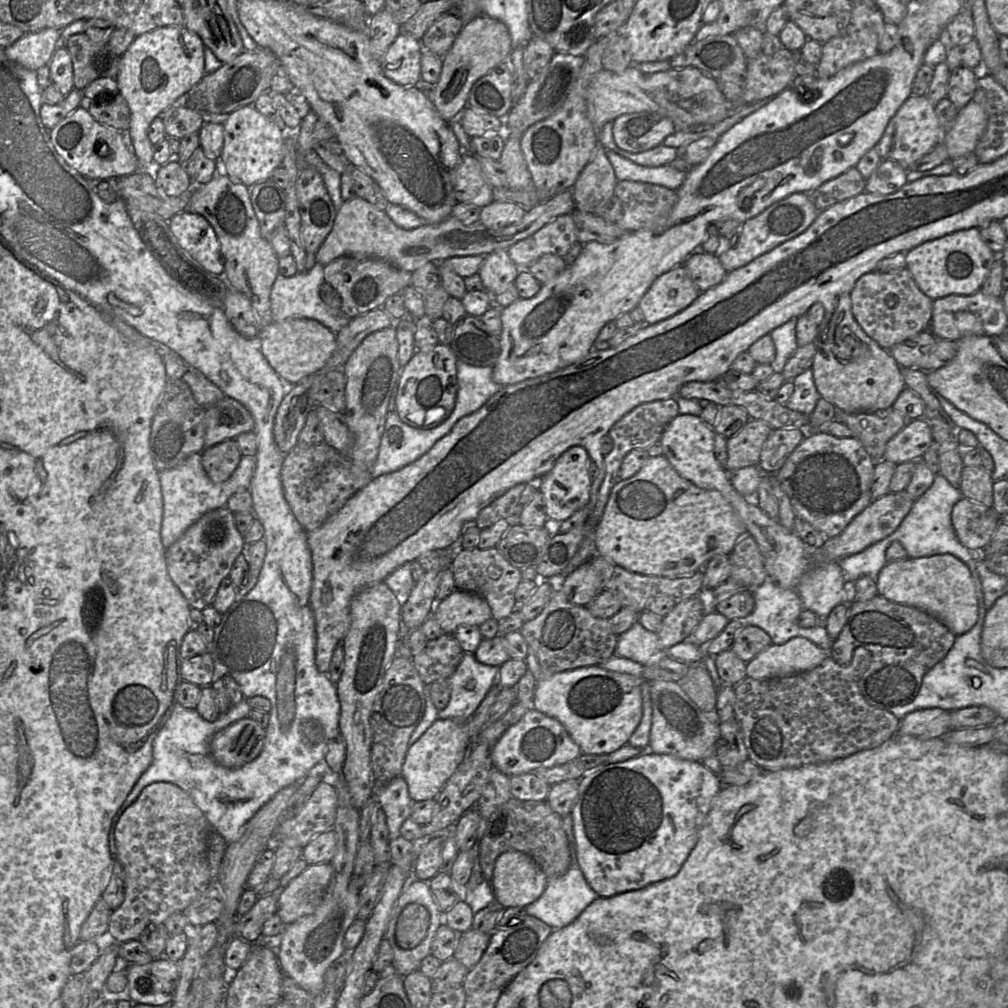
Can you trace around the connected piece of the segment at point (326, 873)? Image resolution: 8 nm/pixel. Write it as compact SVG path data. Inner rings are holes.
M331 863L308 865L287 887L277 893L275 914L284 926L315 911L327 893L332 872Z

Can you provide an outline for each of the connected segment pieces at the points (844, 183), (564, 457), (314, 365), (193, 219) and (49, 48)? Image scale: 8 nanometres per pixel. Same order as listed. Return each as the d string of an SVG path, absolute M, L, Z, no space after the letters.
M856 167L828 180L808 193L819 212L865 192L866 180Z
M571 447L558 458L553 468L536 483L538 490L543 495L545 511L551 526L567 520L589 503L592 483L588 471L590 461L592 460L583 447Z
M308 318L273 321L261 329L258 337L264 357L288 385L296 385L324 368L336 349L336 333L317 320Z
M185 209L169 220L169 226L182 249L210 273L223 276L220 243L213 227L204 216Z
M44 28L37 32L25 33L11 45L5 47L6 55L22 66L38 70L49 65L59 45L62 29Z

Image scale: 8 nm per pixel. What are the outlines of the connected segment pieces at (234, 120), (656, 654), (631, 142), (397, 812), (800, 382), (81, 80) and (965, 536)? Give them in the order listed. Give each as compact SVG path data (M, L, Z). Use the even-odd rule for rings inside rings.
M253 105L240 107L229 113L222 124L224 141L219 158L224 163L225 173L247 187L269 180L273 170L282 165L284 139L288 131L261 114Z
M636 621L629 630L619 635L615 655L645 666L665 656L665 649L656 633L646 630Z
M656 112L621 115L613 121L613 138L619 148L630 153L641 153L661 145L664 139L676 132L671 119Z
M399 776L393 779L384 788L377 790L373 797L386 815L389 831L389 841L400 836L400 828L405 820L410 817L414 801L409 796L405 780Z
M806 370L797 376L792 383L794 384L794 391L785 403L785 407L810 416L821 398L815 386L812 370Z
M82 32L70 36L65 47L72 59L75 88L83 90L100 77L116 78L120 56L114 54L107 44L94 42Z
M962 497L953 506L952 525L958 540L969 550L984 549L1000 522L993 508Z

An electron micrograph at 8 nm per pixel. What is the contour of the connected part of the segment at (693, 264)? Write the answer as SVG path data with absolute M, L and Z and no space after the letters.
M704 252L692 253L685 261L685 268L701 293L721 283L728 273L717 254Z

